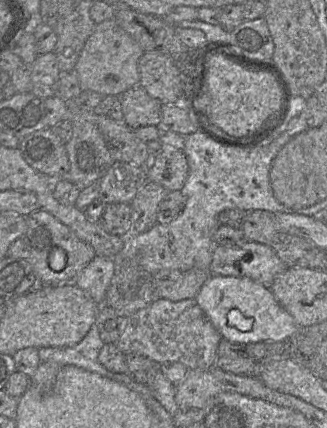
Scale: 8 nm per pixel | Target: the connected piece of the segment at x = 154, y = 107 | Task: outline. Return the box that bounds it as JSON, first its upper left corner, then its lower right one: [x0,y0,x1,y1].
[119,85,162,130]

